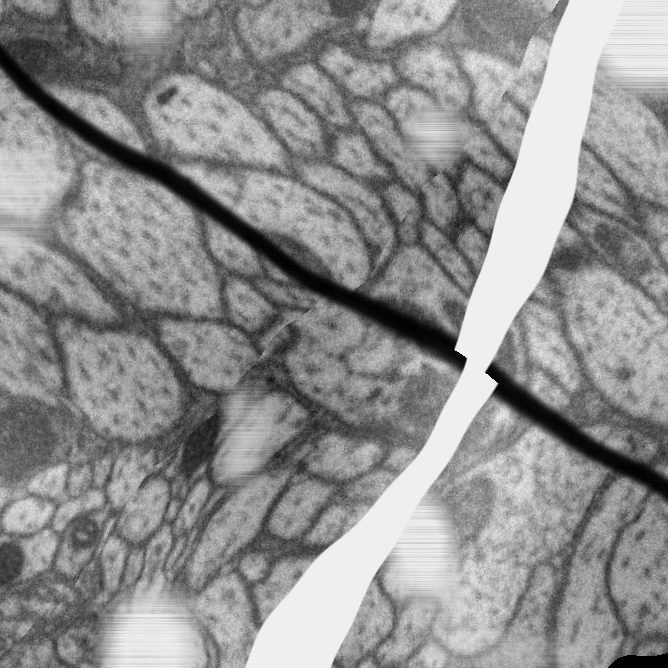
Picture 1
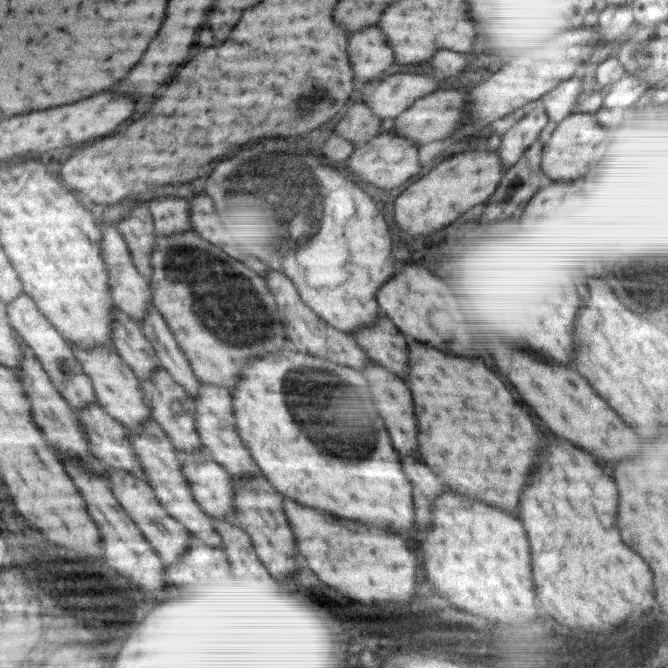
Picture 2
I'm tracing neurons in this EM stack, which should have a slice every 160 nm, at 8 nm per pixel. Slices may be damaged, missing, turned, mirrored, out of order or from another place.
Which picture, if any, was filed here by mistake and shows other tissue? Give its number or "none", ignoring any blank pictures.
none

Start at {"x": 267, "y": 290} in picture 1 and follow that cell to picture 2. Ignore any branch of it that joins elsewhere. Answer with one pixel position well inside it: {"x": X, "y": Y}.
{"x": 306, "y": 331}

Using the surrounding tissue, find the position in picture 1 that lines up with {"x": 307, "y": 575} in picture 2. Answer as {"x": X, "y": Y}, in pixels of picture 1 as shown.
{"x": 276, "y": 119}

